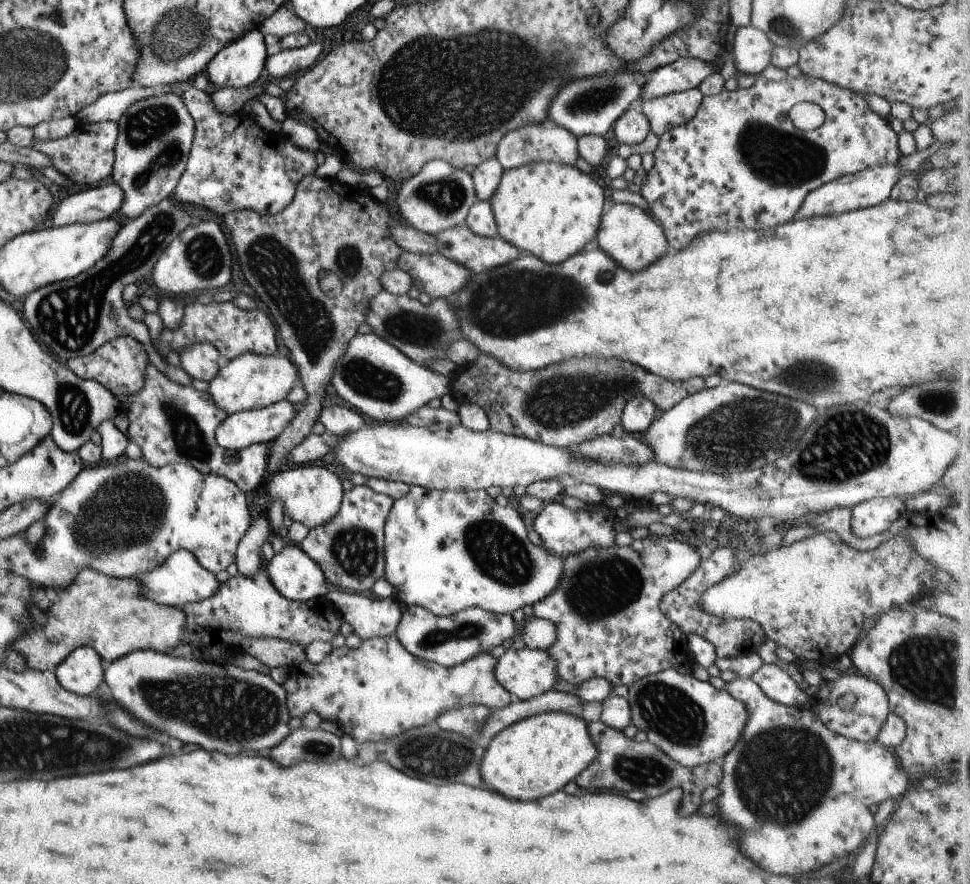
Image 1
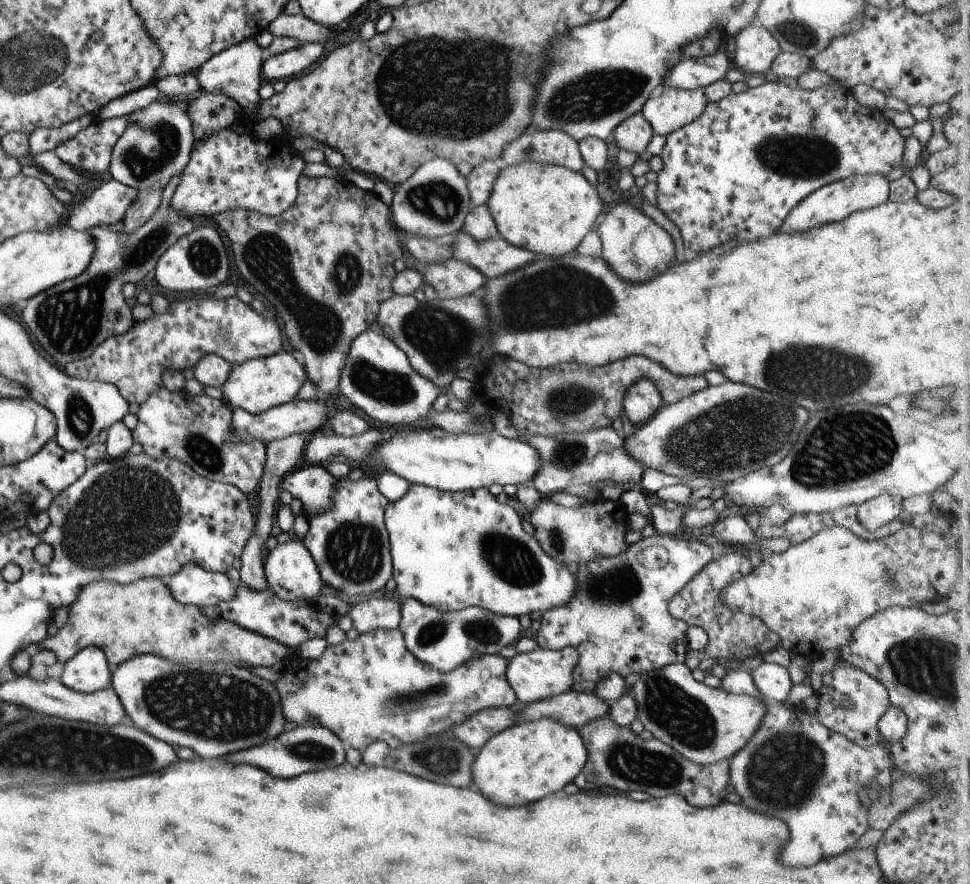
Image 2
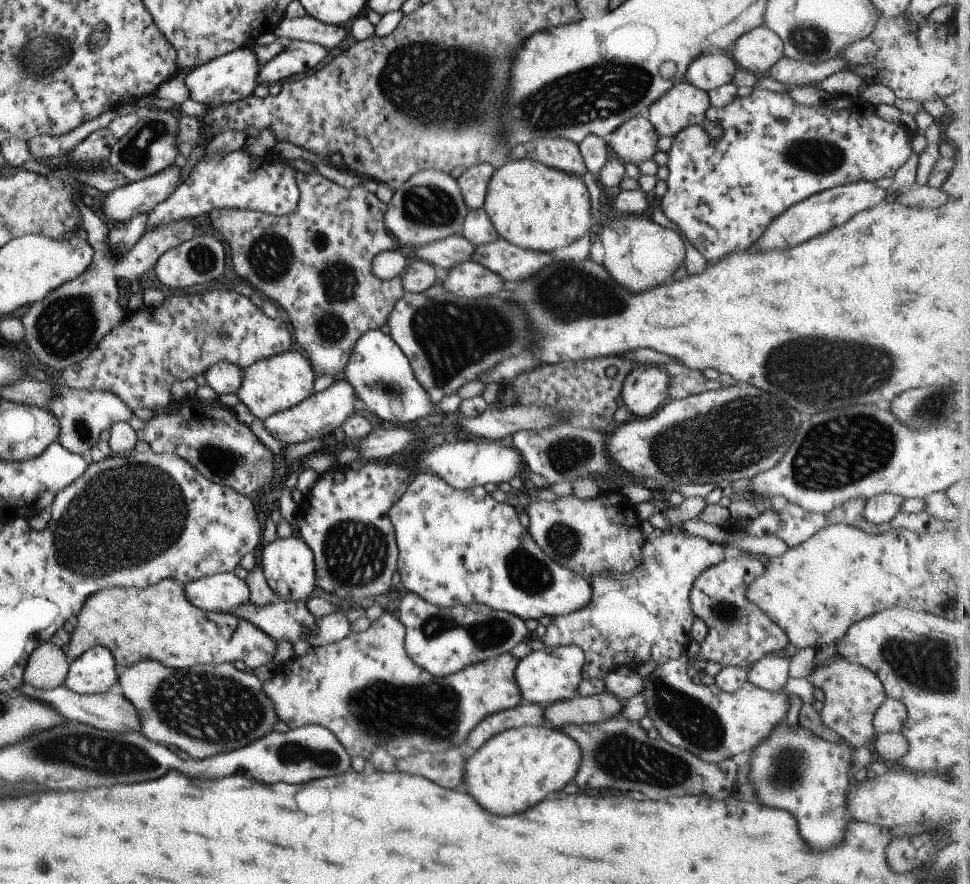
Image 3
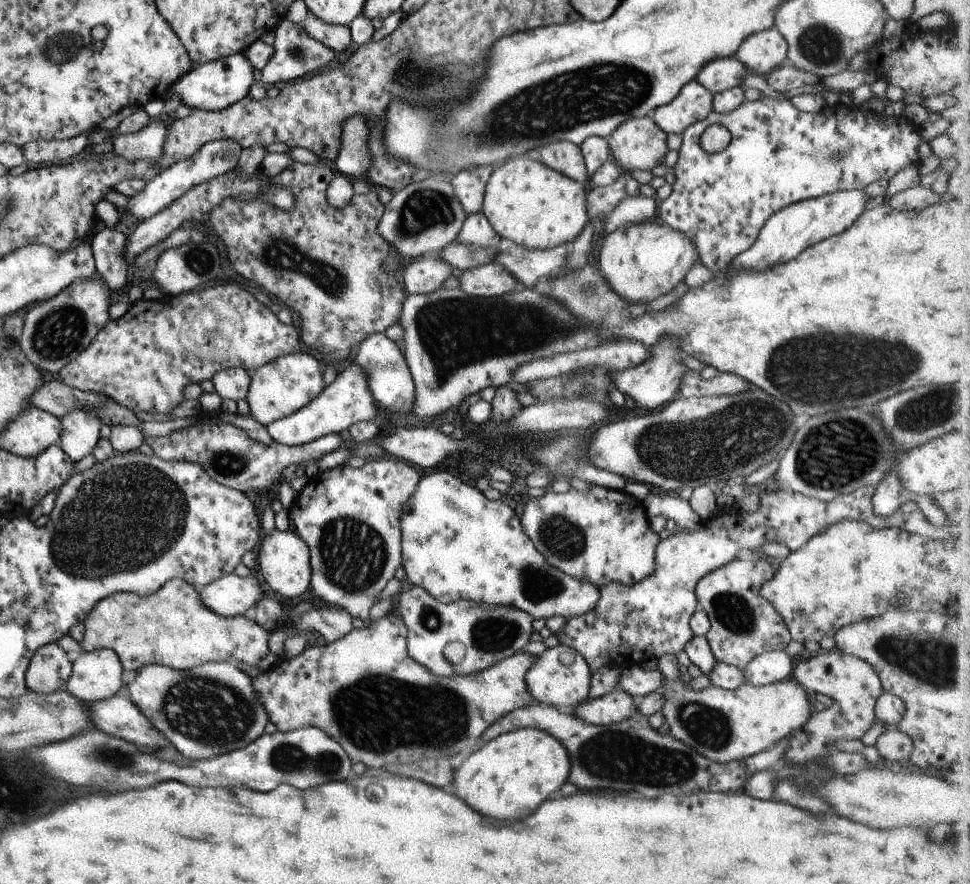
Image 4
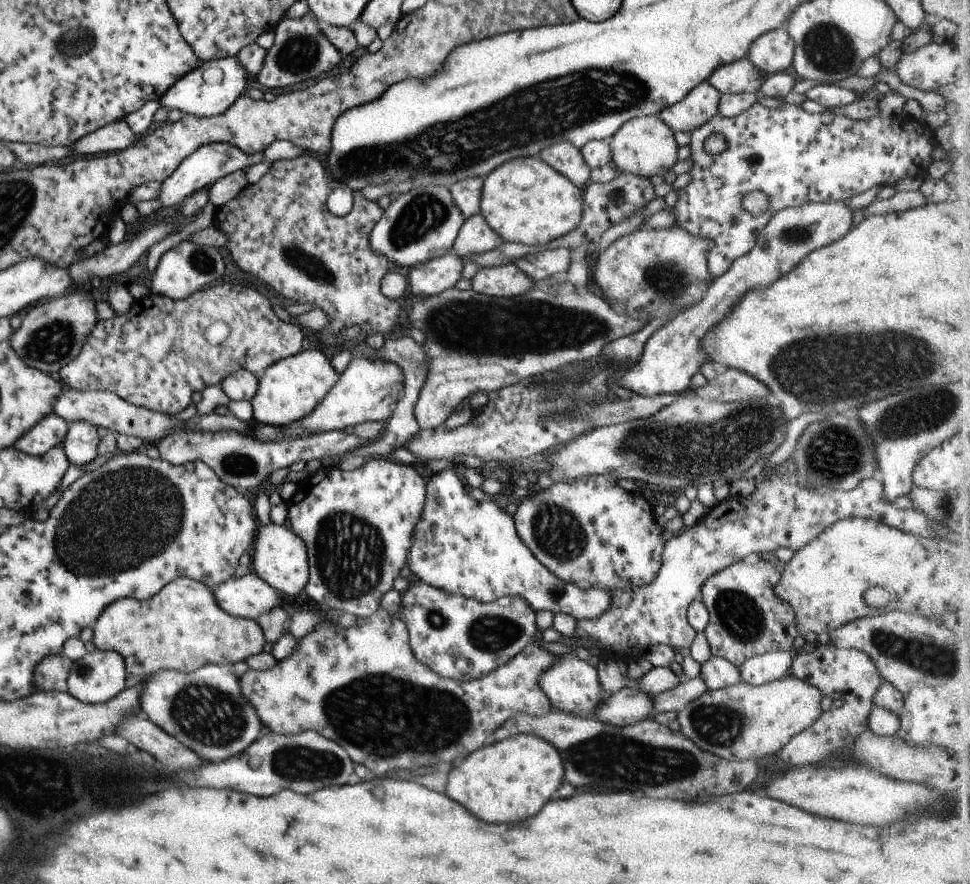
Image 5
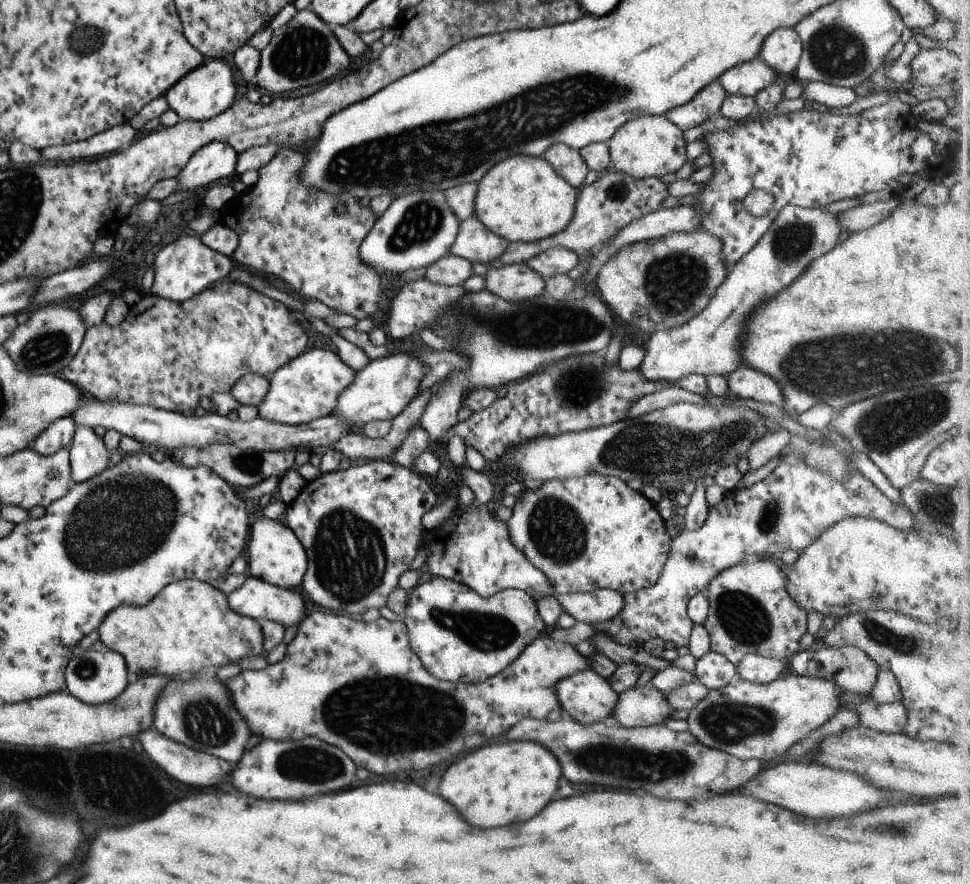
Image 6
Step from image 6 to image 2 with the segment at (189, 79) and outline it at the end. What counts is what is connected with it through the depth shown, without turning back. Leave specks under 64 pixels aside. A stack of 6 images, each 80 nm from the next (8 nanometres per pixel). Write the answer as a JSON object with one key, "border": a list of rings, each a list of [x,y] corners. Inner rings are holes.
{"border":[[[247,38],[234,46],[221,50],[211,56],[193,75],[199,82],[197,94],[213,93],[223,94],[231,100],[235,100],[242,110],[242,116],[250,123],[261,122],[261,114],[257,106],[261,104],[258,90],[261,82],[261,68],[266,55],[261,46],[255,42],[255,38]]]}

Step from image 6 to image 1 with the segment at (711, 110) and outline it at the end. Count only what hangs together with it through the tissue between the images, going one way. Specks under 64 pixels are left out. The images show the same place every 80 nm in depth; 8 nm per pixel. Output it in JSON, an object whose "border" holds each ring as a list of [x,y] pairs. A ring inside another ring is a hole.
{"border":[[[696,88],[667,94],[657,98],[639,100],[636,106],[647,118],[650,130],[659,137],[693,118],[702,95]]]}

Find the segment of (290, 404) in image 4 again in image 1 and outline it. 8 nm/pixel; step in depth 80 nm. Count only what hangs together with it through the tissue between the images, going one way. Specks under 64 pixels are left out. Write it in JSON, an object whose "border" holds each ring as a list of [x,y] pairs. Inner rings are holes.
{"border":[[[252,353],[239,354],[229,361],[222,361],[217,374],[207,382],[206,396],[227,415],[245,410],[266,408],[278,401],[286,400],[289,390],[298,381],[297,370],[289,358]]]}

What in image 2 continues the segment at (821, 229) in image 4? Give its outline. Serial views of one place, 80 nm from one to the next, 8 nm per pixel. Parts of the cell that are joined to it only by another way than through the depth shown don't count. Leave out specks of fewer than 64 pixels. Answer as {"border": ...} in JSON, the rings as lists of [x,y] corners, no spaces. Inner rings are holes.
{"border":[[[881,174],[856,175],[845,178],[844,180],[831,182],[811,192],[795,208],[791,208],[789,214],[781,222],[778,230],[779,232],[793,234],[793,232],[799,232],[799,230],[801,232],[811,230],[811,228],[821,226],[821,224],[827,224],[827,222],[839,222],[839,220],[847,218],[851,212],[867,210],[867,208],[873,208],[877,204],[883,204],[888,198],[888,193],[889,182],[886,180],[886,176],[882,176]]]}

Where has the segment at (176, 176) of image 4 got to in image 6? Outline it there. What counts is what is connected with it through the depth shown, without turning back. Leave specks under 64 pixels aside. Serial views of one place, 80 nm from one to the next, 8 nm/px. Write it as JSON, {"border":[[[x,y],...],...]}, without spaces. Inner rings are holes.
{"border":[[[225,141],[208,142],[196,150],[178,172],[176,192],[198,186],[207,188],[225,181],[234,172],[236,158],[237,153]]]}

